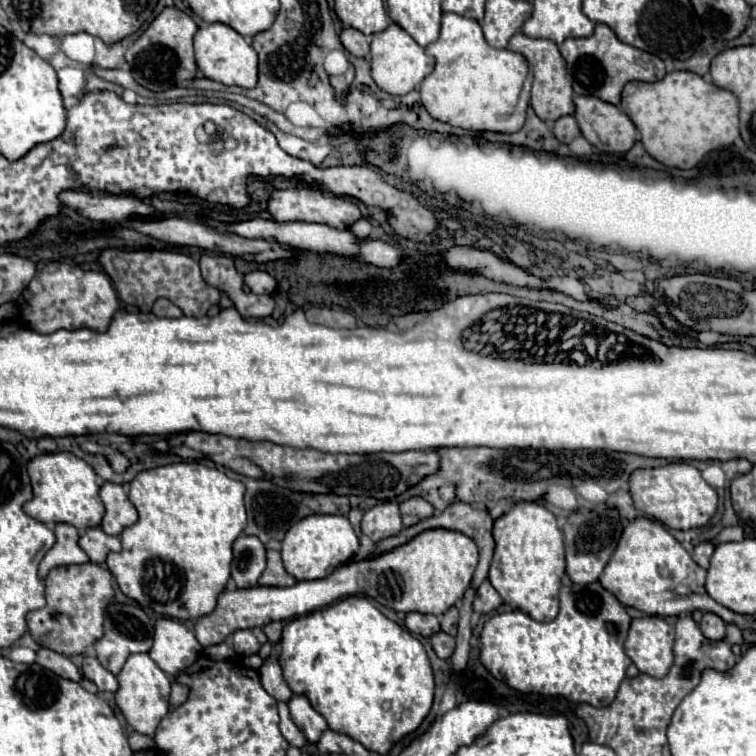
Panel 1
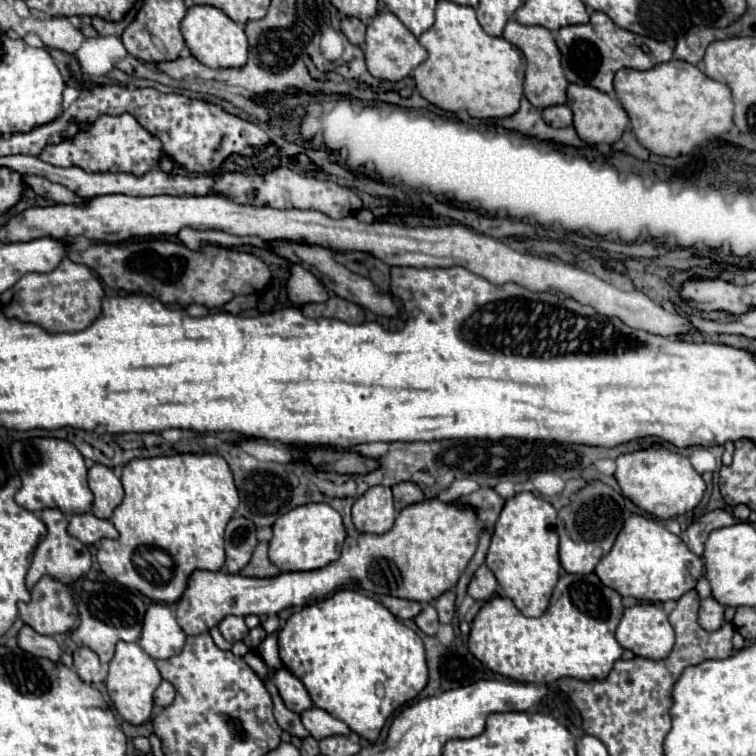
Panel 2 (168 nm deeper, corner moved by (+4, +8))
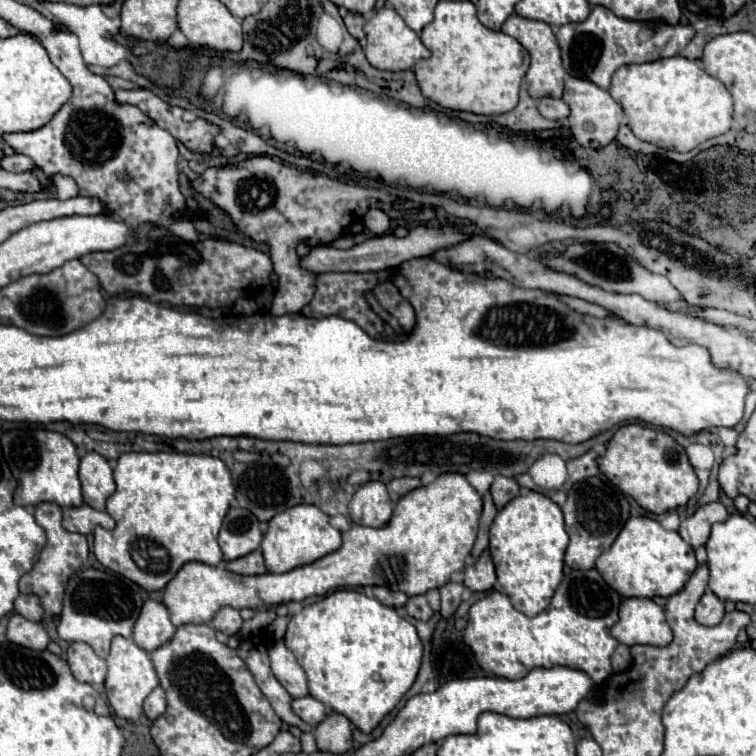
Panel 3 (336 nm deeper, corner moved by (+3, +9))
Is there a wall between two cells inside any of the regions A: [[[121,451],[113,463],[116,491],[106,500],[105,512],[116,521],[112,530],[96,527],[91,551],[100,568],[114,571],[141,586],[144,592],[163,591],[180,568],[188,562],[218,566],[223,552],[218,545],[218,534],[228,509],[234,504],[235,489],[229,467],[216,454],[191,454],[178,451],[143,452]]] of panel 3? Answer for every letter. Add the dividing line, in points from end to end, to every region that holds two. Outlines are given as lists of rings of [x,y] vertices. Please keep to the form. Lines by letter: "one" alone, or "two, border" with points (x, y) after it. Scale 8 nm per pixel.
A: one

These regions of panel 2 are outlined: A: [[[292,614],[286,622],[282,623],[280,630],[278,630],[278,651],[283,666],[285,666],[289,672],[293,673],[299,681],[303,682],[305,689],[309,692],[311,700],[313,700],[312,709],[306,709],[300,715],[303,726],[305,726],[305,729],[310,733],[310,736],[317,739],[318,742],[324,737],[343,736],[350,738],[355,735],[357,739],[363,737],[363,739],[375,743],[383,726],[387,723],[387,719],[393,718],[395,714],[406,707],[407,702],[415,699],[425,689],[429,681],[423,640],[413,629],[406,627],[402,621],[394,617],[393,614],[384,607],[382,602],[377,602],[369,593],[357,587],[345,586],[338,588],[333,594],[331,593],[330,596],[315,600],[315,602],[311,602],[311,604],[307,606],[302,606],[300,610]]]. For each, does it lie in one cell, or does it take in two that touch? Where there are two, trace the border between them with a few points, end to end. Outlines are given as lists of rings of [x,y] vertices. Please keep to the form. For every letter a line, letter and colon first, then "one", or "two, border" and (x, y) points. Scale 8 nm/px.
A: two, border (313, 706), (322, 708), (341, 720), (353, 734)

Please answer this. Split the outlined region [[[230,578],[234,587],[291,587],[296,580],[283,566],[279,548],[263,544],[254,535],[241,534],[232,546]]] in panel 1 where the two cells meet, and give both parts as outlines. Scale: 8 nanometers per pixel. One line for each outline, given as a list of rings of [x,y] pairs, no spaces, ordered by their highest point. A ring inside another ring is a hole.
[[[243,533],[235,538],[230,569],[231,583],[235,581],[234,587],[248,589],[258,586],[259,577],[266,567],[267,547],[254,535]]]
[[[267,547],[266,567],[259,577],[258,586],[291,587],[295,583],[294,577],[289,575],[283,566],[279,548]]]

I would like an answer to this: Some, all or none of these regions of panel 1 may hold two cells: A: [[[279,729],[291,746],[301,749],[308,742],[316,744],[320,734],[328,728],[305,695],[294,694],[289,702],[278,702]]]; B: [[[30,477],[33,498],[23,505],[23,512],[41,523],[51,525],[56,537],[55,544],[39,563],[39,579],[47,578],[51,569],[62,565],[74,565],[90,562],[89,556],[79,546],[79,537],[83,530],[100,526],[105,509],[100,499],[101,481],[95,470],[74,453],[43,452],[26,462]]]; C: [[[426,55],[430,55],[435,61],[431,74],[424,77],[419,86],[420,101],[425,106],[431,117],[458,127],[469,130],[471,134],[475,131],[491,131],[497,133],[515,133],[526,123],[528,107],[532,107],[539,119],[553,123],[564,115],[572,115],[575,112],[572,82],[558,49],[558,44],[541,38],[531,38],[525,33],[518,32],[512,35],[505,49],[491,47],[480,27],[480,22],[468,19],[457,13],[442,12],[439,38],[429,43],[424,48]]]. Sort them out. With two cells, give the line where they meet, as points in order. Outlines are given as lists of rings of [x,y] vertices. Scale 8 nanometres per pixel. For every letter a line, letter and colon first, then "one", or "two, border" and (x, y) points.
A: two, border (287, 702), (286, 705), (290, 718), (308, 741)
B: two, border (52, 526), (56, 522), (68, 522), (81, 532)
C: two, border (506, 48), (518, 52), (529, 65), (531, 70), (530, 106)

